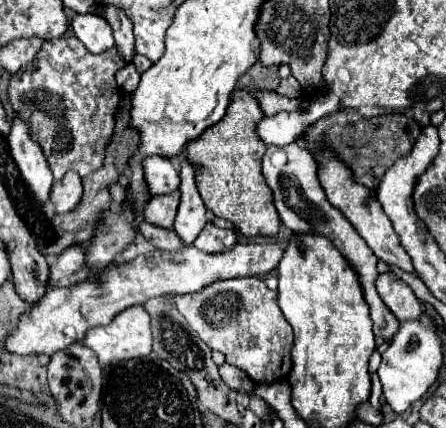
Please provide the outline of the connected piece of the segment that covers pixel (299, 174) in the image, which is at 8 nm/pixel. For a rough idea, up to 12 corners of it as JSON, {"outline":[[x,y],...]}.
{"outline":[[268,147],[262,173],[282,223],[334,241],[358,271],[374,335],[400,327],[380,301],[376,255],[328,203],[316,159]]}

